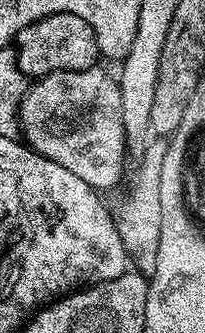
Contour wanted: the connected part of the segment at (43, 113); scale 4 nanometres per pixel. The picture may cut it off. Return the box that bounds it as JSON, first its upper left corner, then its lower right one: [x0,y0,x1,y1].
[20,67,126,191]

